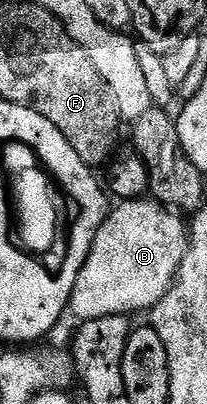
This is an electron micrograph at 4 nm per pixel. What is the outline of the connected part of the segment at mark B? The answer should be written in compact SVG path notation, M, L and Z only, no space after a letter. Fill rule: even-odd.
M154 198L125 200L116 205L116 208L114 205L108 211L101 230L97 230L97 238L89 250L89 258L85 258L85 266L81 266L81 274L77 274L77 282L73 286L69 312L79 322L106 316L127 316L131 312L146 313L157 302L161 302L161 298L165 298L165 294L175 283L175 277L178 276L179 267L187 253L189 228L178 211L160 204Z

